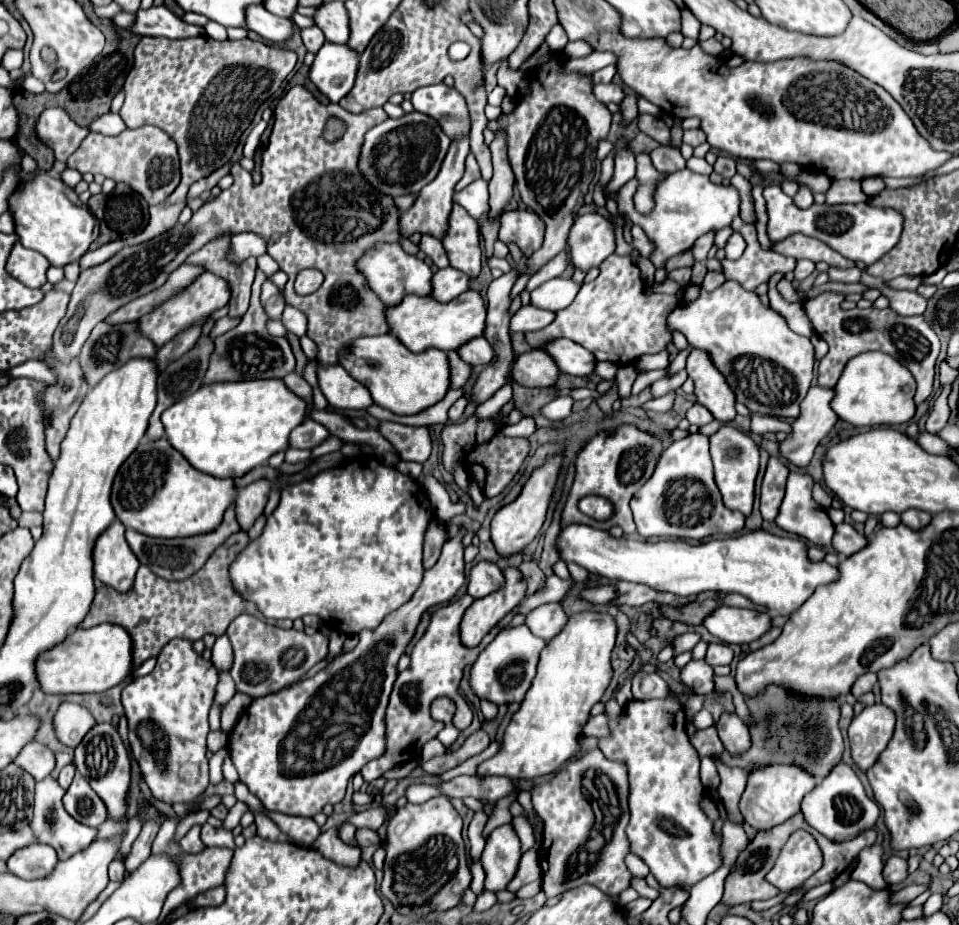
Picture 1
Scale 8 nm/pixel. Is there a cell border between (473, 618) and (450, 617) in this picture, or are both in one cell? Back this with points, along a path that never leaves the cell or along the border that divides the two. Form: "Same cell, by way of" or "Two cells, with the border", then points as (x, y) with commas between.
Two cells, with the border (473, 599), (470, 607), (464, 612), (459, 627), (462, 644), (471, 649), (478, 647), (482, 640), (497, 627)

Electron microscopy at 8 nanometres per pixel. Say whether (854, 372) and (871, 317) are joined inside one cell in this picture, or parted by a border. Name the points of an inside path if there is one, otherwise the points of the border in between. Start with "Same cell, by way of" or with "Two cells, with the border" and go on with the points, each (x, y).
Two cells, with the border (834, 387), (836, 387), (846, 364), (852, 358), (866, 352), (880, 351), (893, 356), (912, 373), (915, 383), (917, 383), (914, 398), (916, 405)

